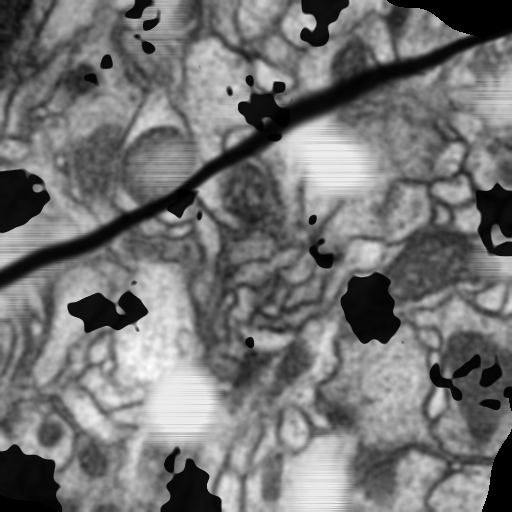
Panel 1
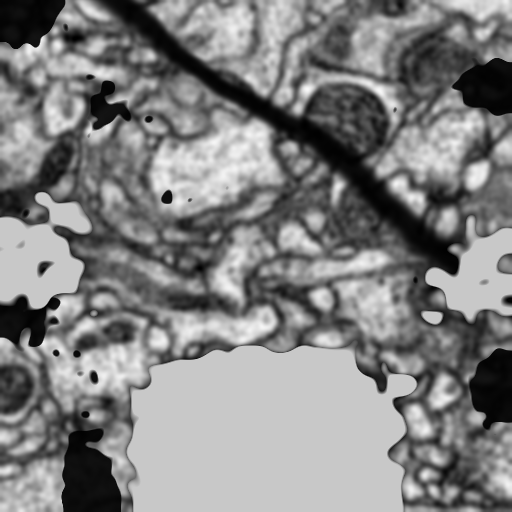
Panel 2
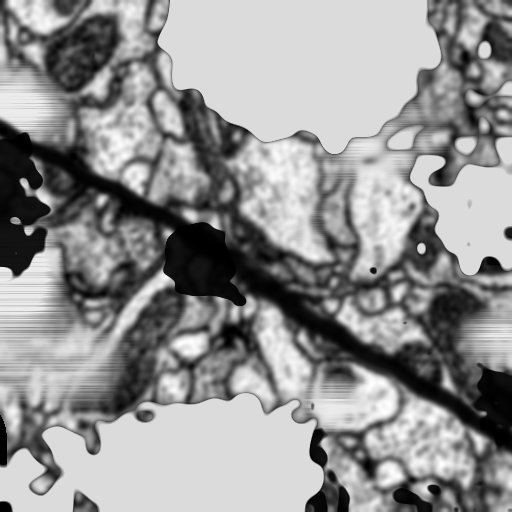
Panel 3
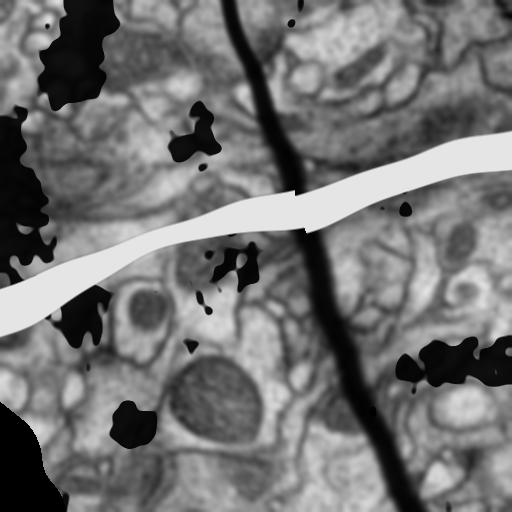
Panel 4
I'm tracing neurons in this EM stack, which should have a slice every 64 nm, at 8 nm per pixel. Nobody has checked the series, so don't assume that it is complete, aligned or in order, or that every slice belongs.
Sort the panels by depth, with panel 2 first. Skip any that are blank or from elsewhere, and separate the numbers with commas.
2, 4, 1, 3

